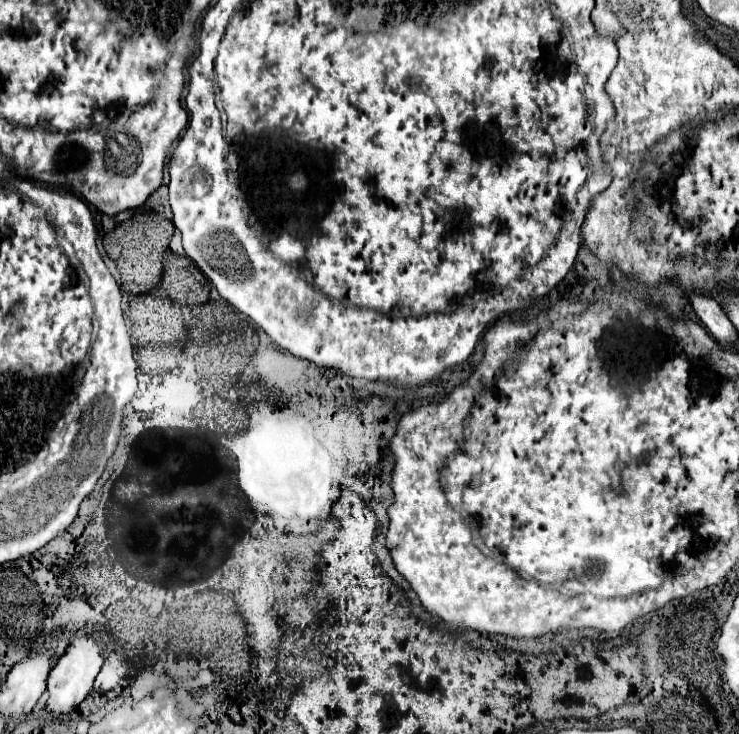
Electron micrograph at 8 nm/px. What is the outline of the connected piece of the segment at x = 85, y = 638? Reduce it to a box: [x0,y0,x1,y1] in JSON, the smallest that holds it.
[47,631,103,713]

